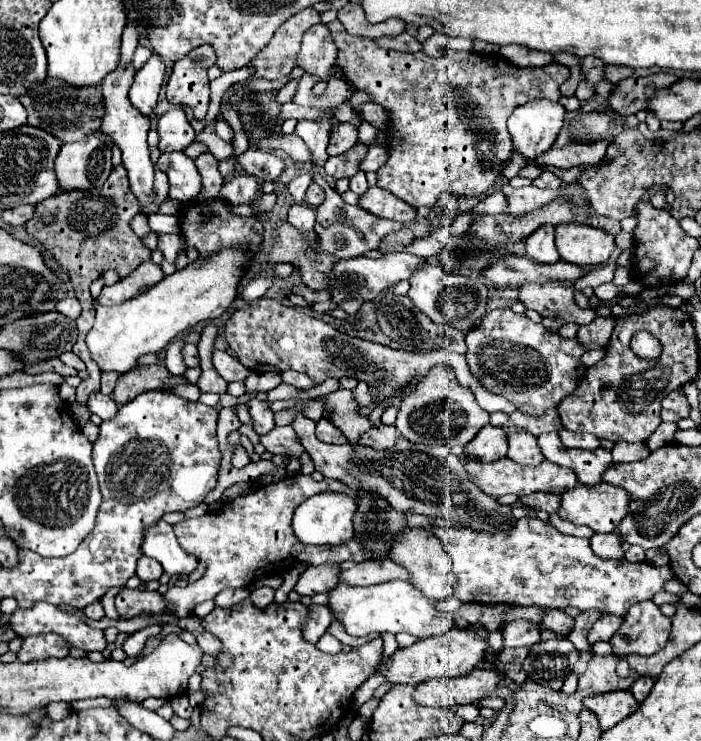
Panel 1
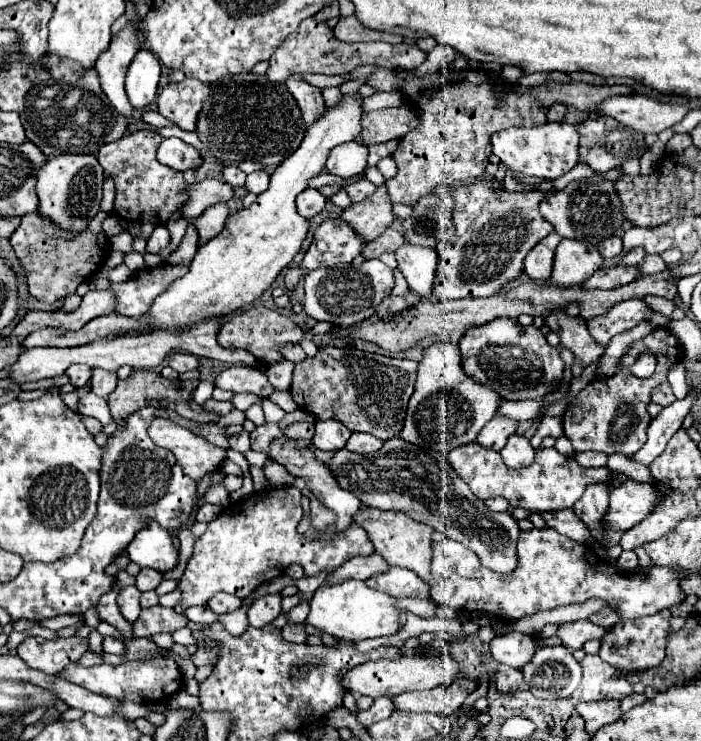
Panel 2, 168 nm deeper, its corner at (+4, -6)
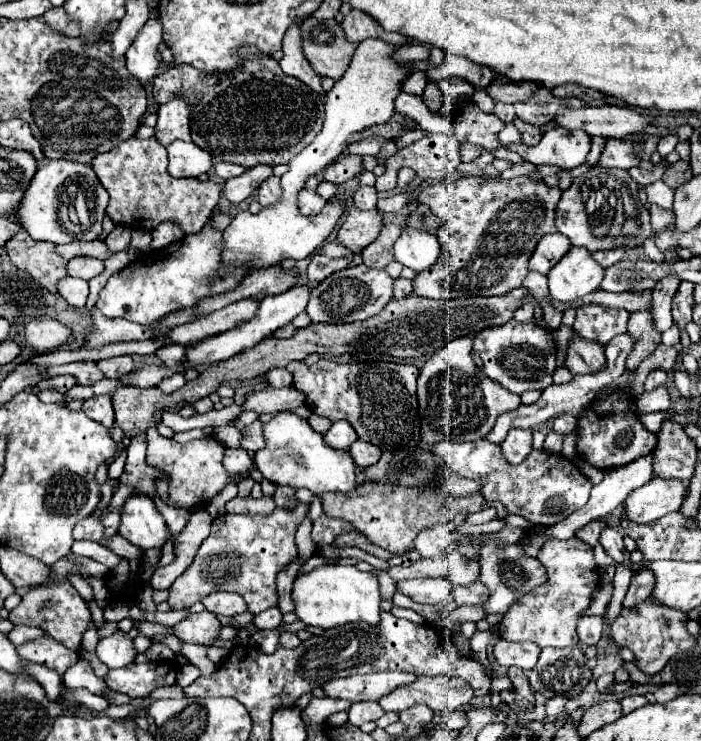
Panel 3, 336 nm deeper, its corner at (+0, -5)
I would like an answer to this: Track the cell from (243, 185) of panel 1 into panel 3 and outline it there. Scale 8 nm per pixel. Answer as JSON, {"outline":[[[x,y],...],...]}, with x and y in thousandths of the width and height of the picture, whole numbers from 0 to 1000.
{"outline":[[[310,219],[310,221],[307,221],[307,235],[310,235],[312,240],[318,240],[318,243],[335,240],[335,238],[341,238],[341,235],[347,235],[347,232],[350,232],[350,227],[344,227],[344,224],[338,224],[338,221],[327,221],[327,219]]]}

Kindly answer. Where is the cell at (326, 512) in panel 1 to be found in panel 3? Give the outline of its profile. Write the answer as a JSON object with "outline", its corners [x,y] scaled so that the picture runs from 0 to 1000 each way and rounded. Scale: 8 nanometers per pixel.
{"outline":[[[421,556],[392,559],[378,572],[378,605],[364,613],[364,629],[392,656],[429,653],[444,664],[501,664],[506,650],[506,623],[495,607],[466,602],[461,586],[449,583],[441,570]]]}

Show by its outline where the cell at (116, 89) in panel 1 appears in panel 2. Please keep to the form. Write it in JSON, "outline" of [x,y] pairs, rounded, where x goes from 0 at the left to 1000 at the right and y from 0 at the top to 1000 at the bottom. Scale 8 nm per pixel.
{"outline":[[[184,31],[170,47],[158,53],[155,66],[144,72],[136,85],[147,126],[155,131],[158,142],[170,150],[170,155],[181,158],[184,169],[190,169],[187,166],[190,142],[178,128],[178,96],[184,93],[184,85],[190,82],[195,66],[198,66],[198,47],[193,36]]]}

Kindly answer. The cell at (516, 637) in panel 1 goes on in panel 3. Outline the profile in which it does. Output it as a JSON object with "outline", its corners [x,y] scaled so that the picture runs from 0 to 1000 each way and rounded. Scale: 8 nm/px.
{"outline":[[[709,864],[703,872],[703,888],[709,896],[726,901],[726,899],[740,899],[746,904],[755,904],[766,896],[772,874],[760,866],[723,866],[723,864]]]}

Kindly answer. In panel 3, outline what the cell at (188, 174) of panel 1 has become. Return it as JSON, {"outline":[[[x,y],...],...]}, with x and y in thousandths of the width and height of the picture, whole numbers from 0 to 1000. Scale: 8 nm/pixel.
{"outline":[[[364,224],[364,227],[355,227],[355,229],[350,229],[350,235],[324,243],[324,248],[318,254],[318,265],[327,273],[341,275],[341,273],[352,270],[367,256],[367,251],[372,246],[378,246],[378,240],[384,240],[387,235],[389,235],[389,227],[387,224]]]}

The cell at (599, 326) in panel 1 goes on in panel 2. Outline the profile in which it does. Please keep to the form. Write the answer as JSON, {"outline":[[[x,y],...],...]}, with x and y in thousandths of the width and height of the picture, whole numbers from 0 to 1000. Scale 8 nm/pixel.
{"outline":[[[897,404],[880,409],[866,425],[837,433],[837,441],[840,441],[840,449],[846,452],[846,457],[852,457],[852,463],[863,466],[863,463],[869,463],[869,457],[874,452],[903,444],[920,428],[923,428],[923,433],[932,436],[932,441],[951,441],[954,439],[954,430],[949,430],[943,422],[923,414],[914,404]]]}

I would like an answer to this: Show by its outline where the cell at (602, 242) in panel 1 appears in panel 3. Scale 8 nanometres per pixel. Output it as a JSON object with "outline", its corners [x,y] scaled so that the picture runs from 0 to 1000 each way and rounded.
{"outline":[[[817,332],[812,343],[806,343],[789,364],[783,364],[783,397],[795,408],[820,408],[852,391],[860,370],[860,359],[854,359],[837,337]]]}

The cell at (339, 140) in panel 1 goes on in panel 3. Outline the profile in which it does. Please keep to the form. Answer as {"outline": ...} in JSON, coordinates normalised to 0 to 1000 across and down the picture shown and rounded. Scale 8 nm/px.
{"outline":[[[489,211],[484,216],[478,216],[475,221],[469,221],[461,232],[461,240],[469,243],[472,248],[489,248],[498,240],[504,240],[506,235],[512,235],[518,229],[515,224],[515,211]]]}

